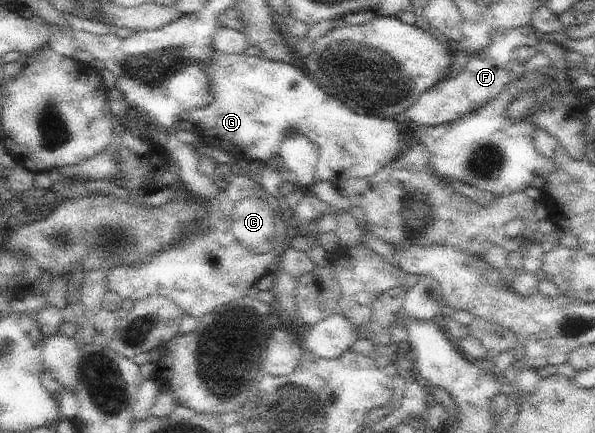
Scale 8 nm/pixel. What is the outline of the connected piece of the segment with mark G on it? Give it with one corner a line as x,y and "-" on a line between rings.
215,49
207,74
209,74
211,92
213,92
211,102
205,108
193,110
191,114
182,114
179,123
193,122
194,128
205,142
218,143
227,153
236,158
267,163
271,158
280,155
283,140
297,130
299,134
307,136
311,142
319,146
317,181
329,180
335,187
342,187
347,178
364,178
378,174
385,166
398,159
403,148
407,153
418,144
417,138
405,124
399,124
393,118
351,111
335,96
329,96
321,90
310,76
287,62
277,62
263,56
249,56
244,53
221,54

